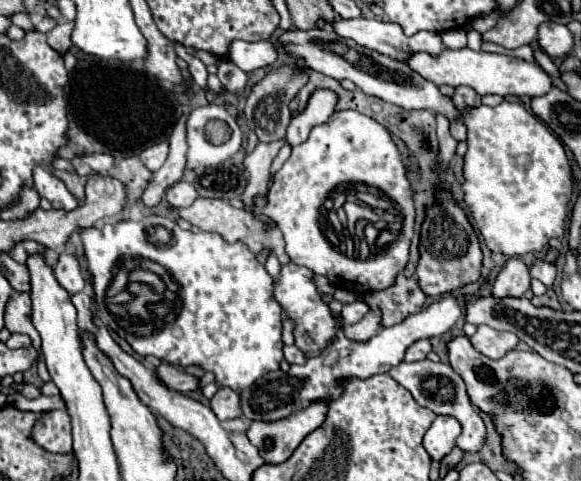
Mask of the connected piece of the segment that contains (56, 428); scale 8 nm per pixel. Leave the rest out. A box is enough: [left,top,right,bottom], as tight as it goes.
[31,410,71,452]

